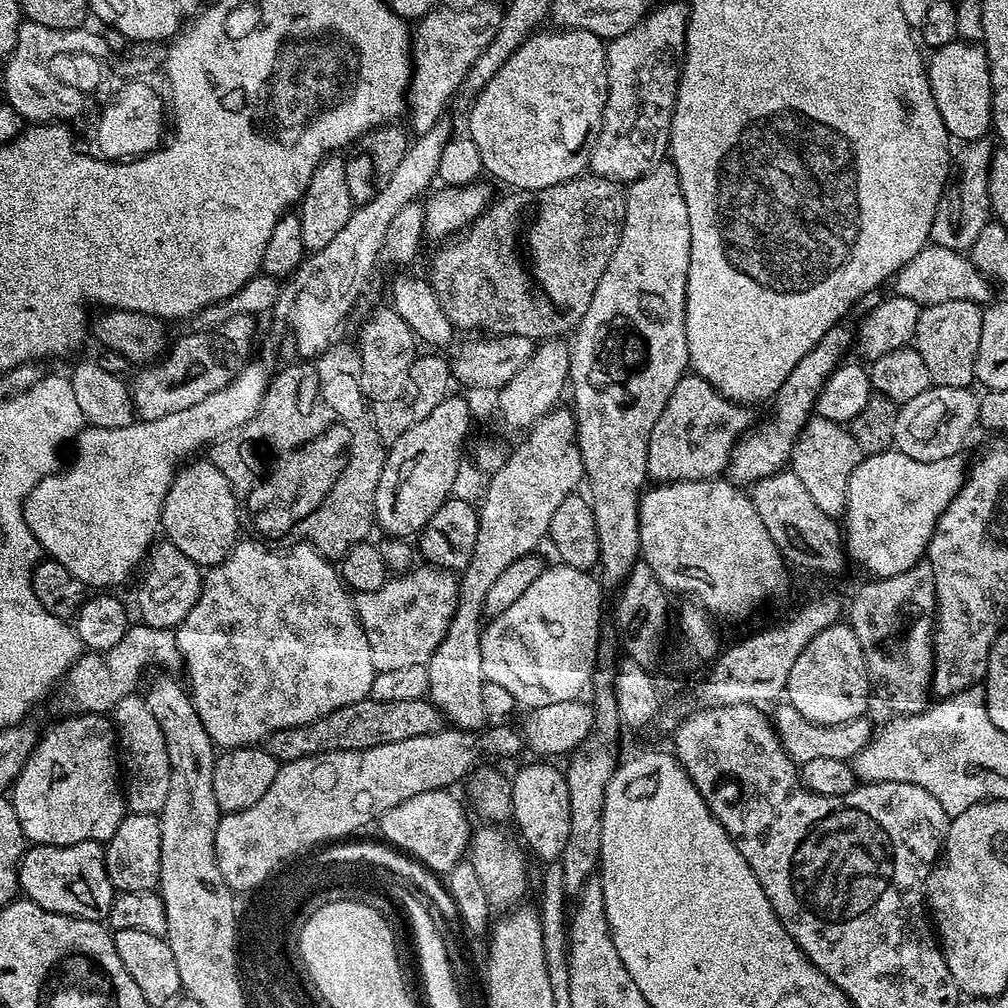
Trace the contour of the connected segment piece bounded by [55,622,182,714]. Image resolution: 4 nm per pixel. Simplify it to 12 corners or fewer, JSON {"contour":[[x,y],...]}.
{"contour":[[133,623],[63,673],[61,713],[111,713],[151,664],[182,664],[175,631]]}

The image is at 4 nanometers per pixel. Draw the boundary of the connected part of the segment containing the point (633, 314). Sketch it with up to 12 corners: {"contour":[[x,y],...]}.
{"contour":[[626,188],[574,329],[571,407],[601,589],[640,555],[650,430],[689,371],[690,214]]}

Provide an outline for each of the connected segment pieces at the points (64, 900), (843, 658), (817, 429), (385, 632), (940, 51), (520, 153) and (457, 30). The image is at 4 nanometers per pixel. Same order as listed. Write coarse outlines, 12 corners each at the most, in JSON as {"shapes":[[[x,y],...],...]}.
{"shapes":[[[98,840],[32,844],[19,891],[103,921],[118,895]],[[851,624],[823,629],[790,669],[787,703],[815,724],[868,708]],[[813,415],[790,470],[822,514],[848,508],[862,453],[851,427]],[[413,567],[357,592],[377,672],[427,664],[460,597]],[[983,47],[935,49],[927,70],[949,137],[983,139],[992,87]],[[529,36],[471,101],[483,171],[533,192],[588,168],[605,41]],[[501,5],[437,6],[412,41],[408,115],[417,135],[443,117]]]}

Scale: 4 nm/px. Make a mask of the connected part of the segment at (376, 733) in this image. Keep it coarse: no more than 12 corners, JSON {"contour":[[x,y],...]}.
{"contour":[[427,698],[342,706],[271,732],[280,764],[361,752],[445,727]]}

